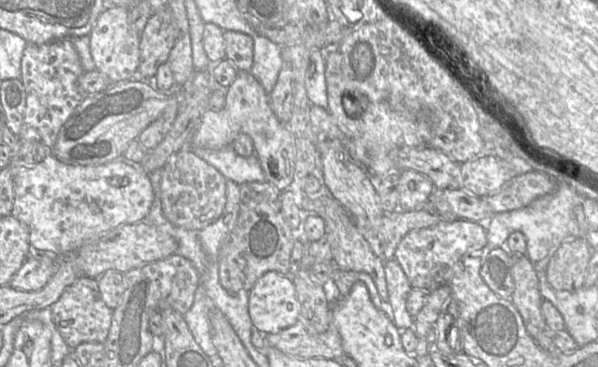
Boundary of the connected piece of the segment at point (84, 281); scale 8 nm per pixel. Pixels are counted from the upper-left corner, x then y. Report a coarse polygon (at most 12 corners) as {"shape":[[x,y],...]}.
{"shape":[[80,275],[50,307],[71,350],[104,343],[113,309]]}

